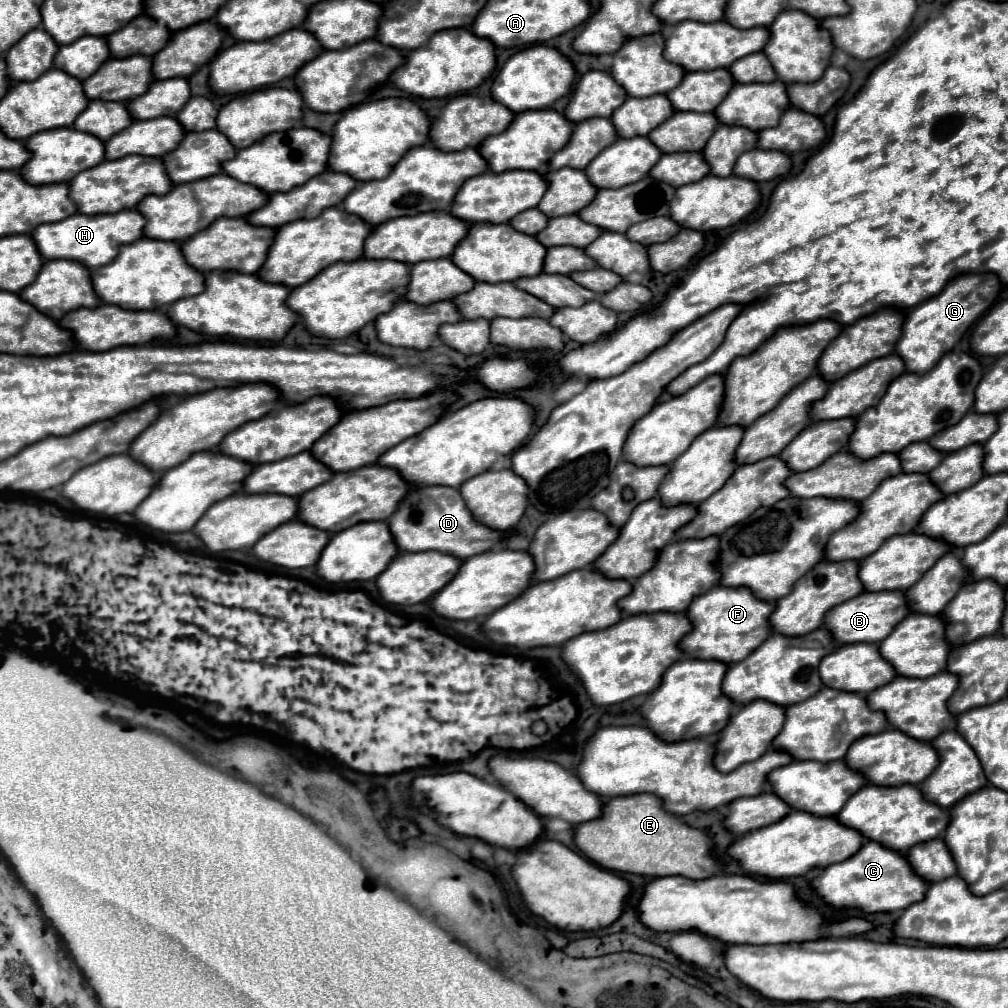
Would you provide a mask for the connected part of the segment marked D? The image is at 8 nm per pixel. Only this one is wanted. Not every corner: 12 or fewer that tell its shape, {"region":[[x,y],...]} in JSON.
{"region":[[415,487],[389,517],[401,551],[485,553],[505,533],[453,487]]}

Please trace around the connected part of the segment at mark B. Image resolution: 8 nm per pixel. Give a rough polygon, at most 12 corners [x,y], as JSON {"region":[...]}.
{"region":[[865,591],[833,607],[839,645],[881,643],[911,607],[905,591]]}

